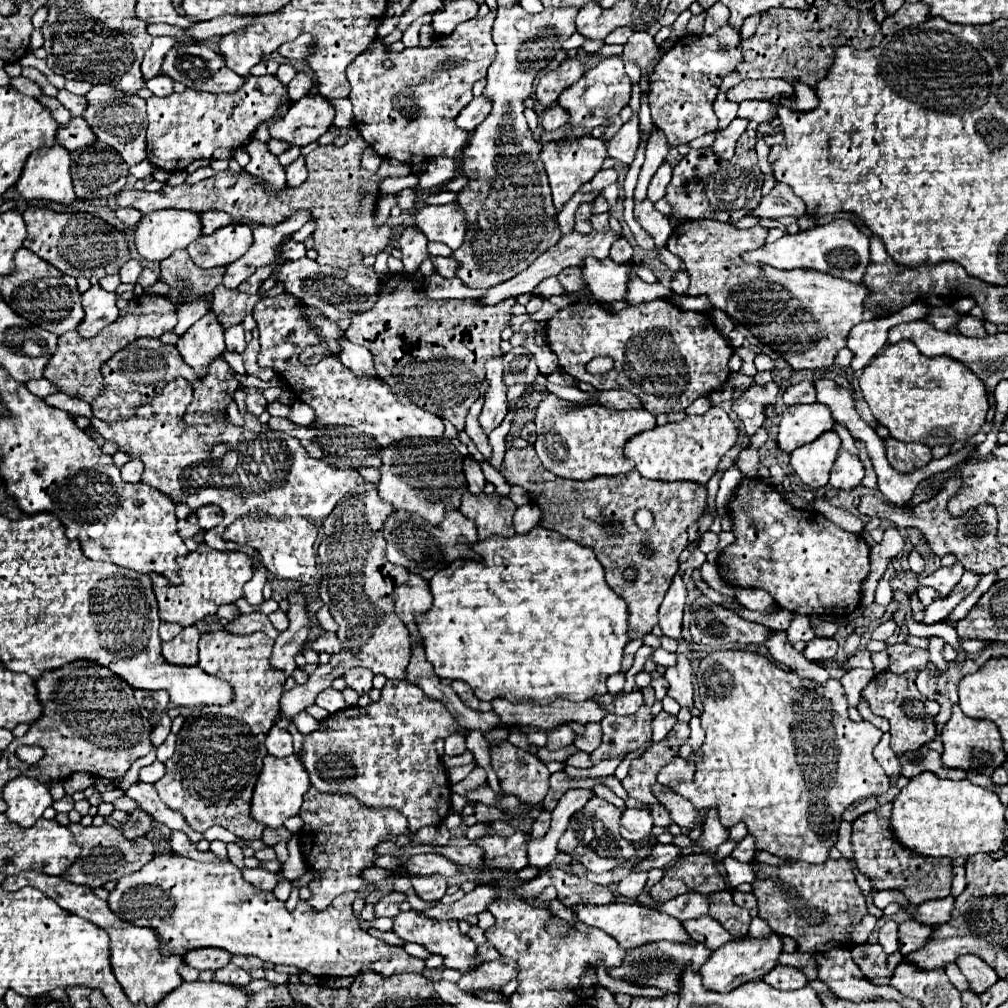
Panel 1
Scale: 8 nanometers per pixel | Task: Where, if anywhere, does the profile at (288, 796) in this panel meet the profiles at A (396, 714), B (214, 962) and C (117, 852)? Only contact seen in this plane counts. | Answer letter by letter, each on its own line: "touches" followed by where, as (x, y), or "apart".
A: touches (305, 770)
B: apart
C: apart

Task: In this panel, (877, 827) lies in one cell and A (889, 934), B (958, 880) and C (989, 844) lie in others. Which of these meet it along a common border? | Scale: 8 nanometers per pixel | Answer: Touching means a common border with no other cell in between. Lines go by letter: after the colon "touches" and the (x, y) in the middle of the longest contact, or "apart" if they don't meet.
A: apart
B: touches (951, 880)
C: touches (909, 848)

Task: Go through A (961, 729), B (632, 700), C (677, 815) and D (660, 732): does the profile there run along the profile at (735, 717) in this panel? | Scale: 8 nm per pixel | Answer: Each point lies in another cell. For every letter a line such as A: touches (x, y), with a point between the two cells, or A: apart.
A: apart
B: apart
C: touches (688, 799)
D: apart

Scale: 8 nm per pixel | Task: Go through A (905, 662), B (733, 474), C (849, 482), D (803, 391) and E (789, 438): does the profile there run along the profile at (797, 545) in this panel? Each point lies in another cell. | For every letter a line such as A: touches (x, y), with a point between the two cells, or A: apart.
A: apart
B: touches (732, 494)
C: apart
D: apart
E: apart

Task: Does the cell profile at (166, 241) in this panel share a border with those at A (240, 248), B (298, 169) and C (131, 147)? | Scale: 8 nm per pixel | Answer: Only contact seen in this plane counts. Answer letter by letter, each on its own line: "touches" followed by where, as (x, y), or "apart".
A: touches (193, 240)
B: apart
C: apart

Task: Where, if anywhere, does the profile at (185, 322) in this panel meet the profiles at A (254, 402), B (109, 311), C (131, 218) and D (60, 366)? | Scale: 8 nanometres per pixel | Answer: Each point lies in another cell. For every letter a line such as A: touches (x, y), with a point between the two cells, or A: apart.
A: apart
B: apart
C: apart
D: touches (176, 318)

